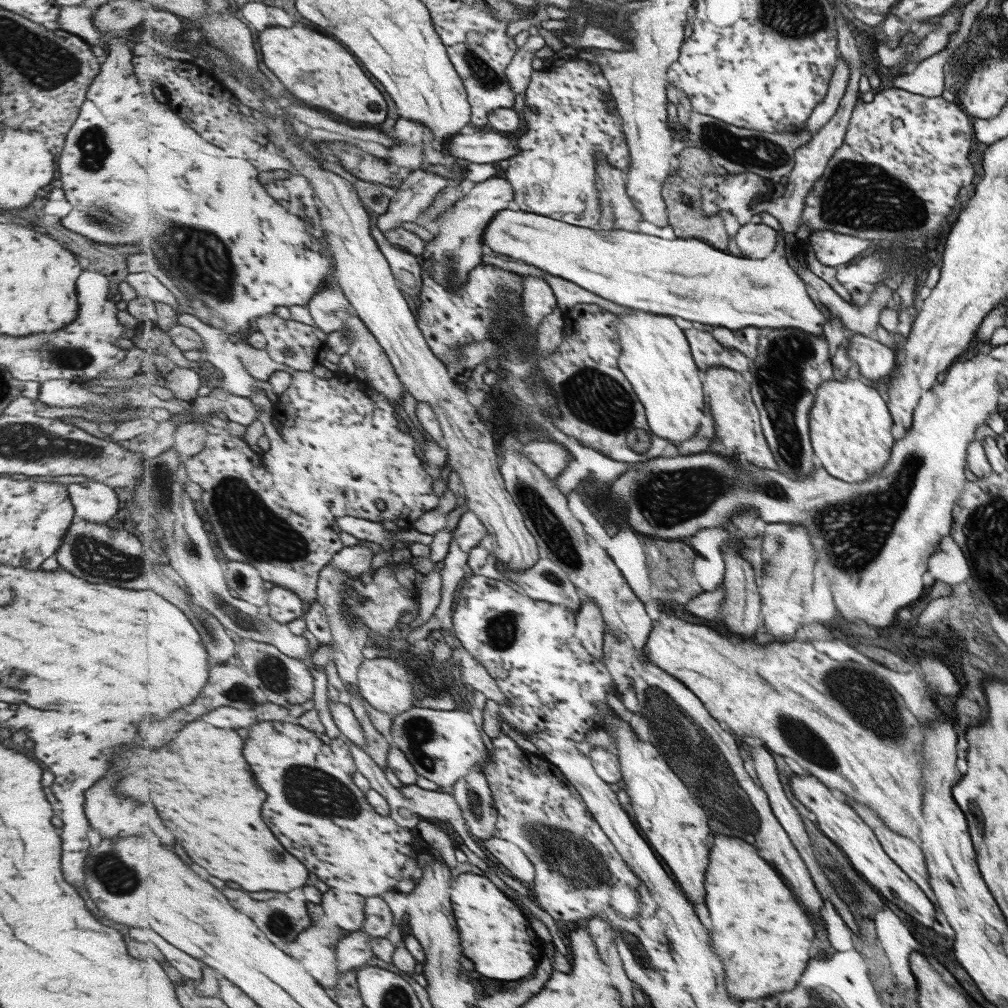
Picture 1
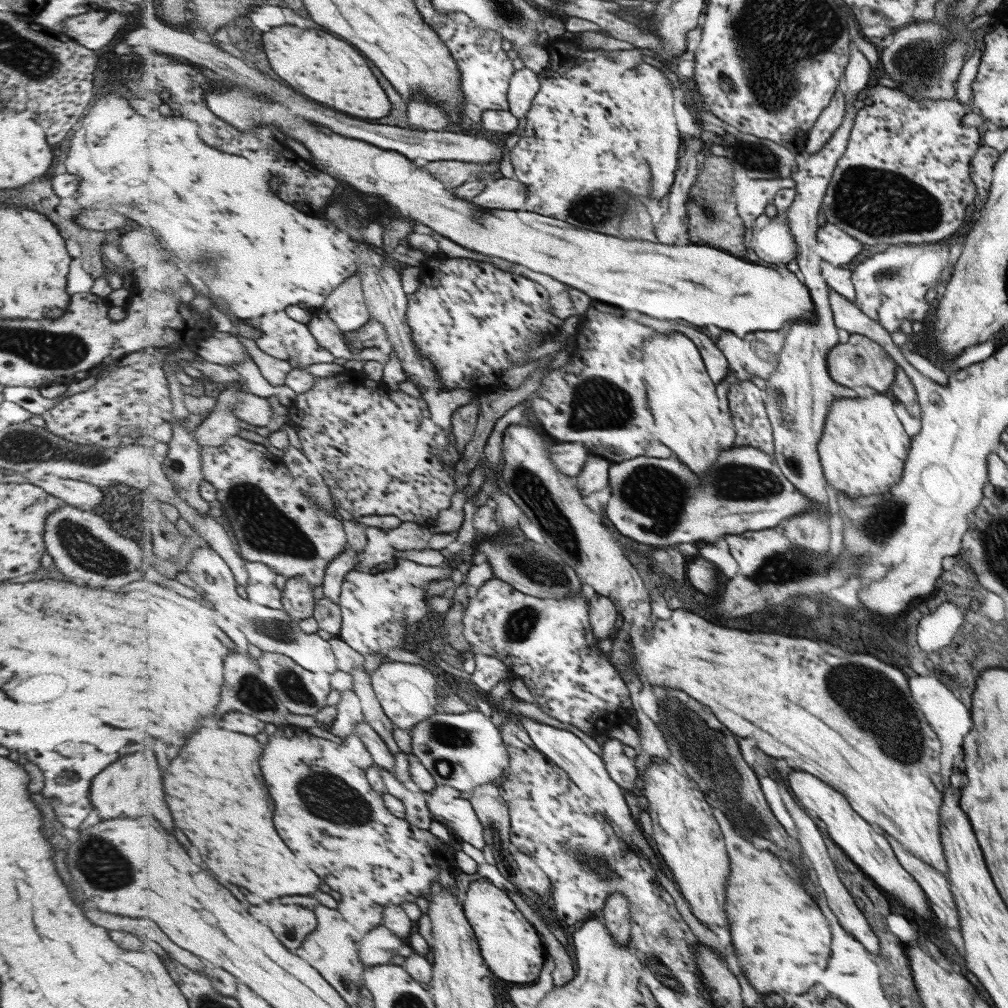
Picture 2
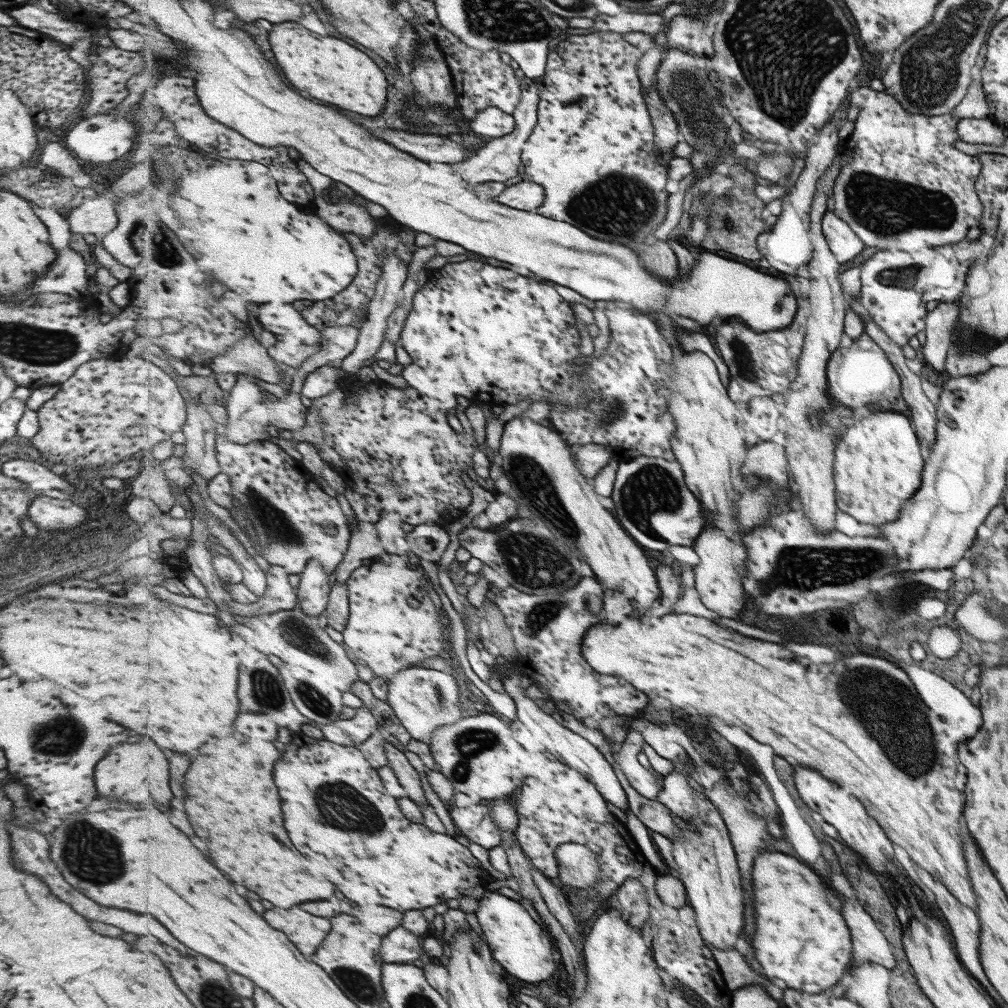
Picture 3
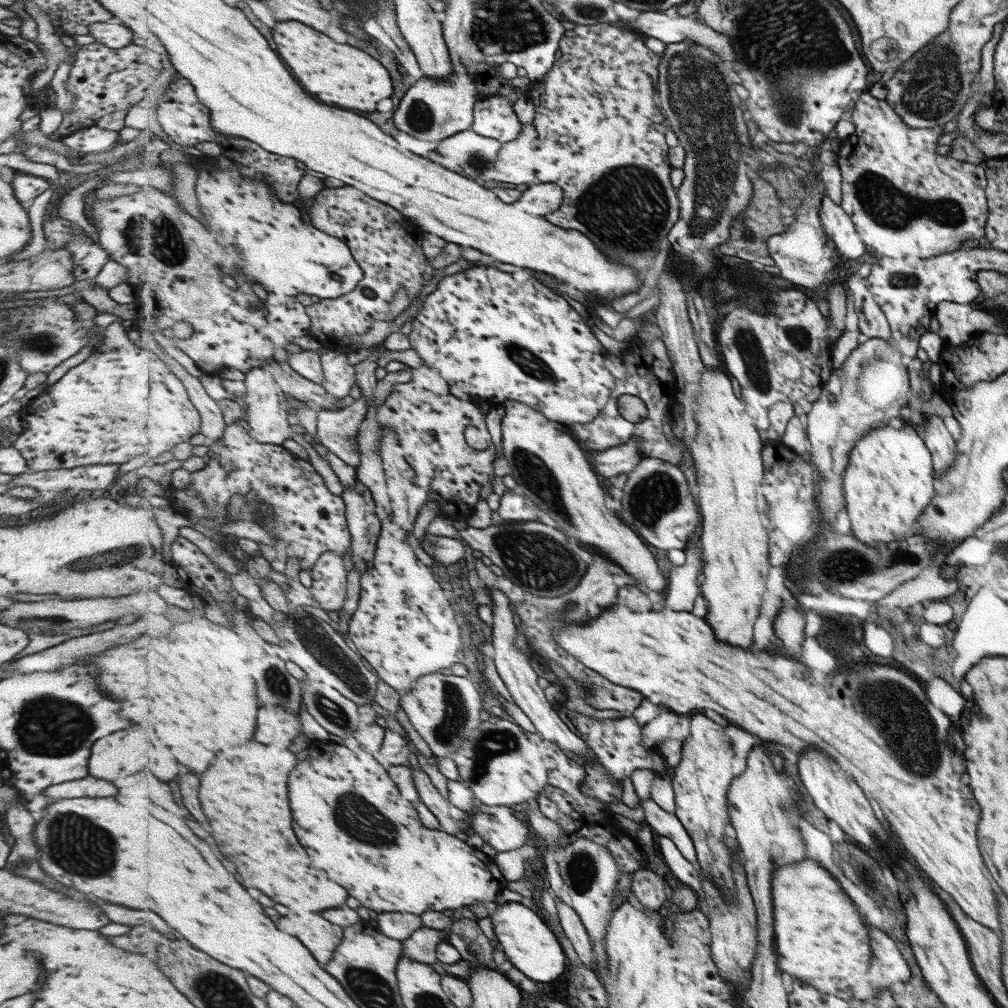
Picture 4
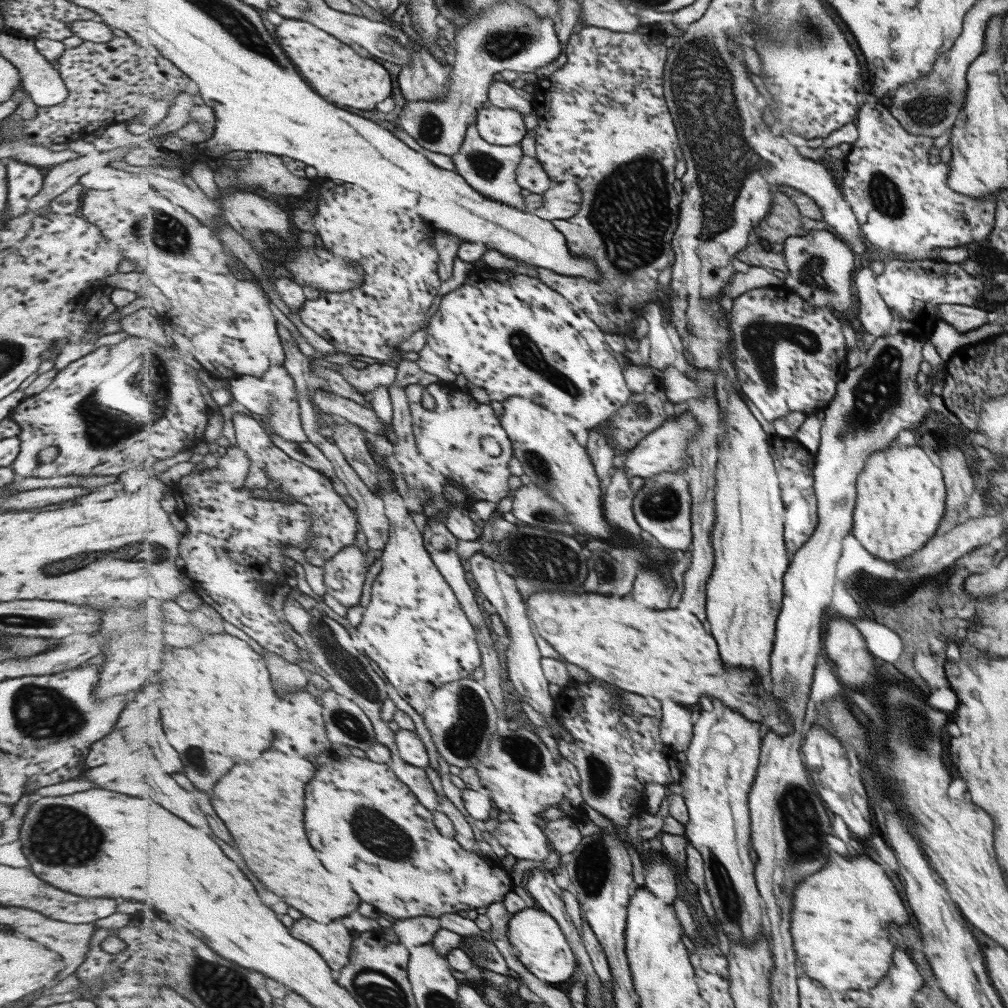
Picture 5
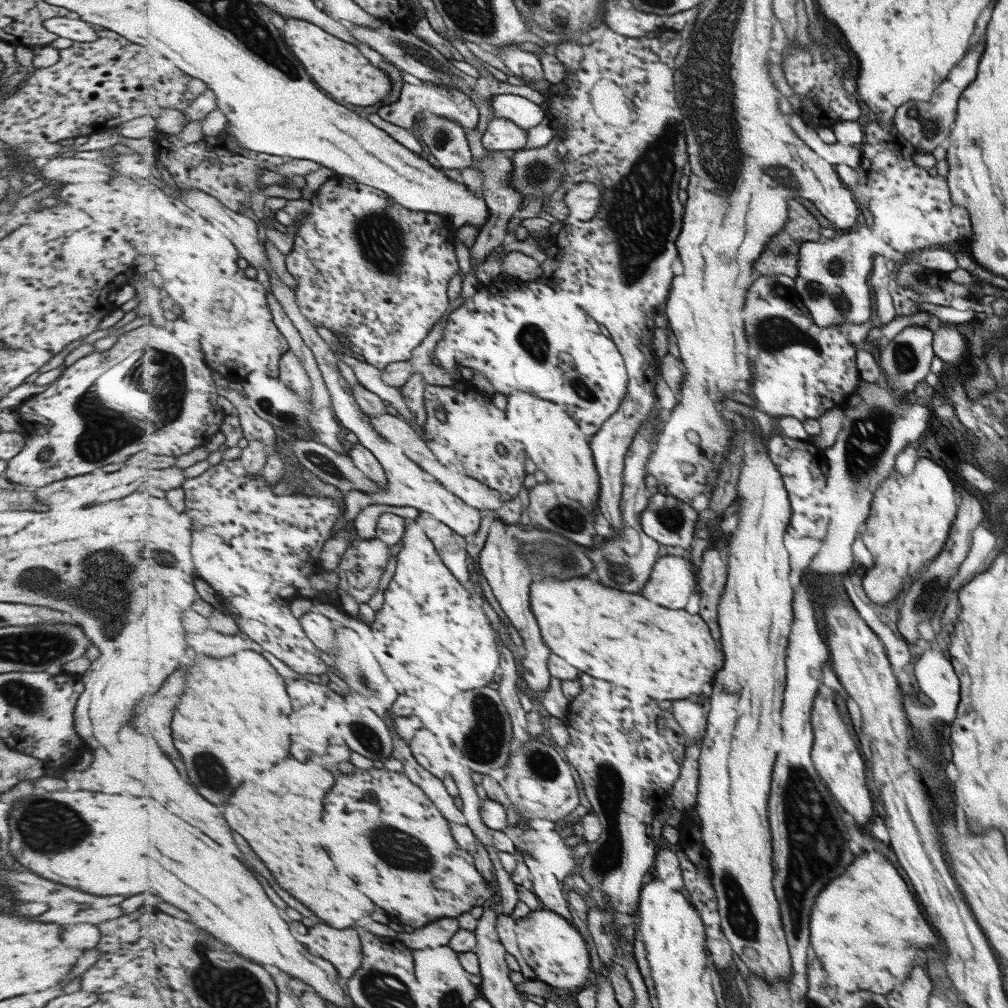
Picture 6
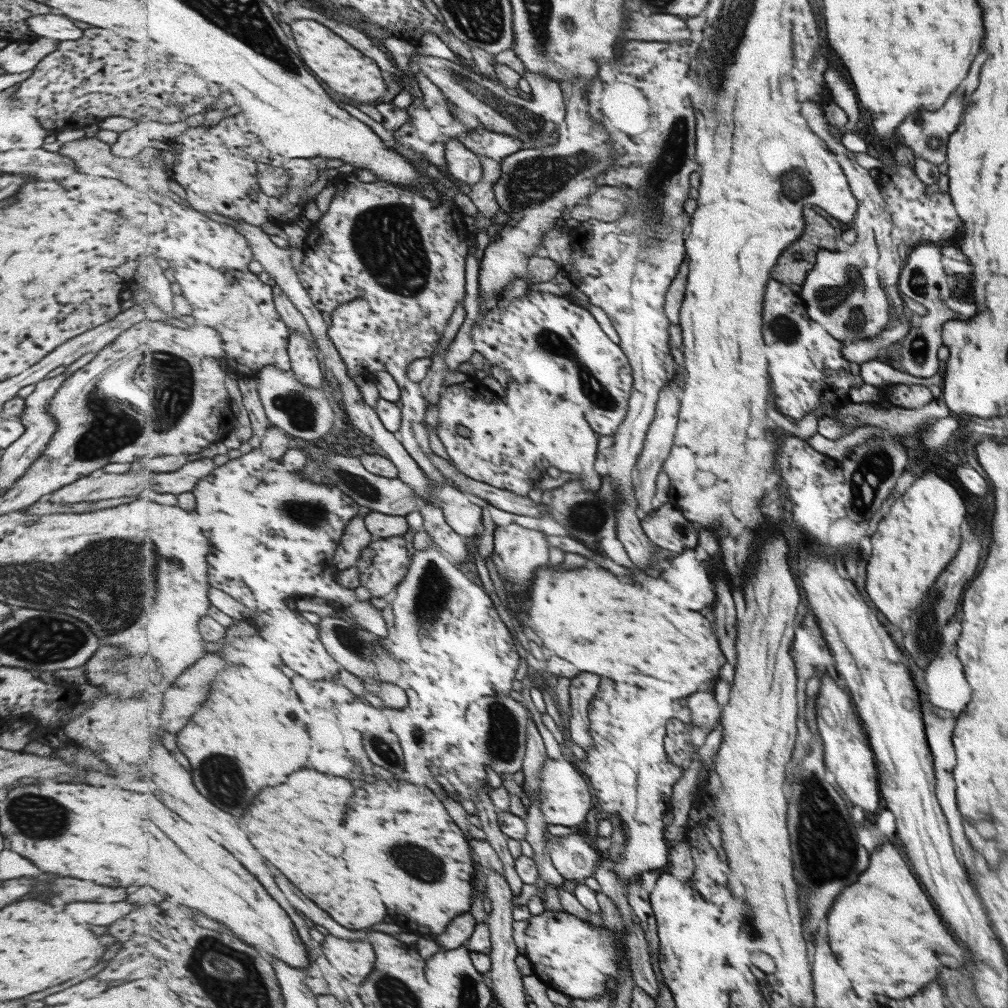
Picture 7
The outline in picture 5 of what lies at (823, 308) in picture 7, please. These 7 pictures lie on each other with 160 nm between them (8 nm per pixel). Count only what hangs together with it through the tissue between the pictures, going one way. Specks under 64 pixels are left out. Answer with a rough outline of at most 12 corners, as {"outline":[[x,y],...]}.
{"outline":[[833,233],[786,240],[785,287],[851,310],[854,252]]}

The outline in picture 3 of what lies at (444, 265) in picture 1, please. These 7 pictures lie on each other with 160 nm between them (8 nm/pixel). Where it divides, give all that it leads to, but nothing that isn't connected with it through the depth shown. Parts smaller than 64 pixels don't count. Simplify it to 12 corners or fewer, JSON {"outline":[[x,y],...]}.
{"outline":[[529,181],[507,187],[495,202],[535,212],[546,188]]}

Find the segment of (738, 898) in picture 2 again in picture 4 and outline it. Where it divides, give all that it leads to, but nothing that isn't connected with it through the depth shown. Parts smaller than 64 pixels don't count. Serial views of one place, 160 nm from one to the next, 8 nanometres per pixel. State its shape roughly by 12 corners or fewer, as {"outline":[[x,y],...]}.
{"outline":[[815,860],[780,865],[779,968],[849,989],[870,968],[861,914]]}

